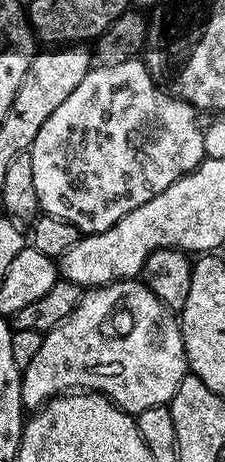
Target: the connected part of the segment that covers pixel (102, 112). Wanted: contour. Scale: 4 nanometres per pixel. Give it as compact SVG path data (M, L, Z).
M134 58L114 64L101 62L90 67L87 78L83 78L83 82L79 82L79 86L75 86L73 93L55 110L55 114L51 114L51 118L47 118L47 122L43 122L39 134L35 134L35 142L29 152L29 157L31 166L35 169L35 194L39 194L40 211L46 216L63 218L67 222L71 222L71 226L78 228L82 234L102 232L115 226L115 222L119 222L119 218L123 218L123 214L131 214L131 210L143 206L143 202L151 202L151 198L155 198L155 194L163 194L163 190L167 190L167 186L171 186L171 182L183 178L188 172L194 172L201 165L202 160L206 159L205 136L201 133L201 124L197 121L197 116L199 116L198 109L193 108L187 101L181 100L177 96L170 96L154 80L144 59Z

